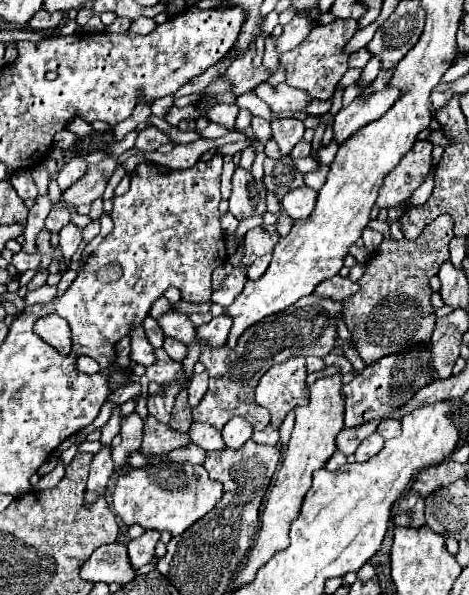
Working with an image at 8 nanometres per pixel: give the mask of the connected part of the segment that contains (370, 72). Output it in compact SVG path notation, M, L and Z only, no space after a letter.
M372 57L372 59L368 61L368 65L364 67L362 79L360 79L358 83L370 83L370 81L374 81L376 75L380 73L380 69L382 69L382 61L380 61L380 57Z

